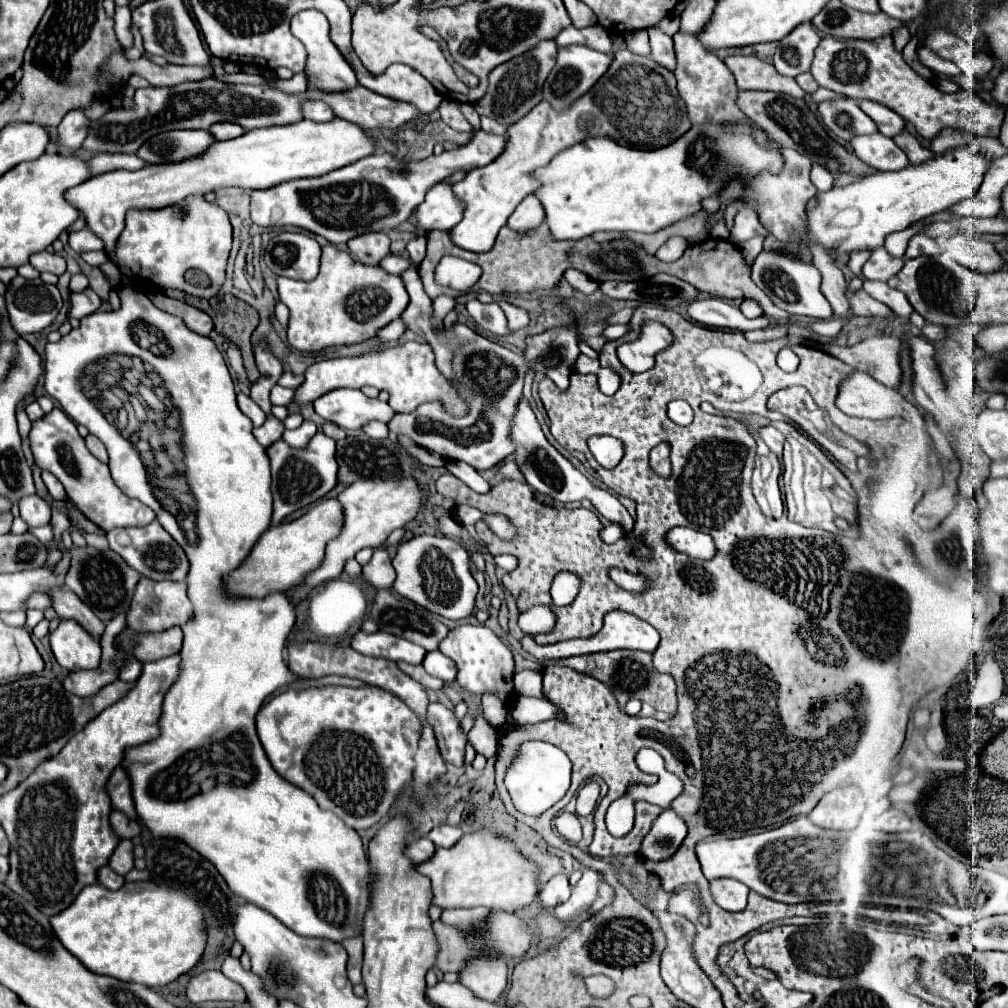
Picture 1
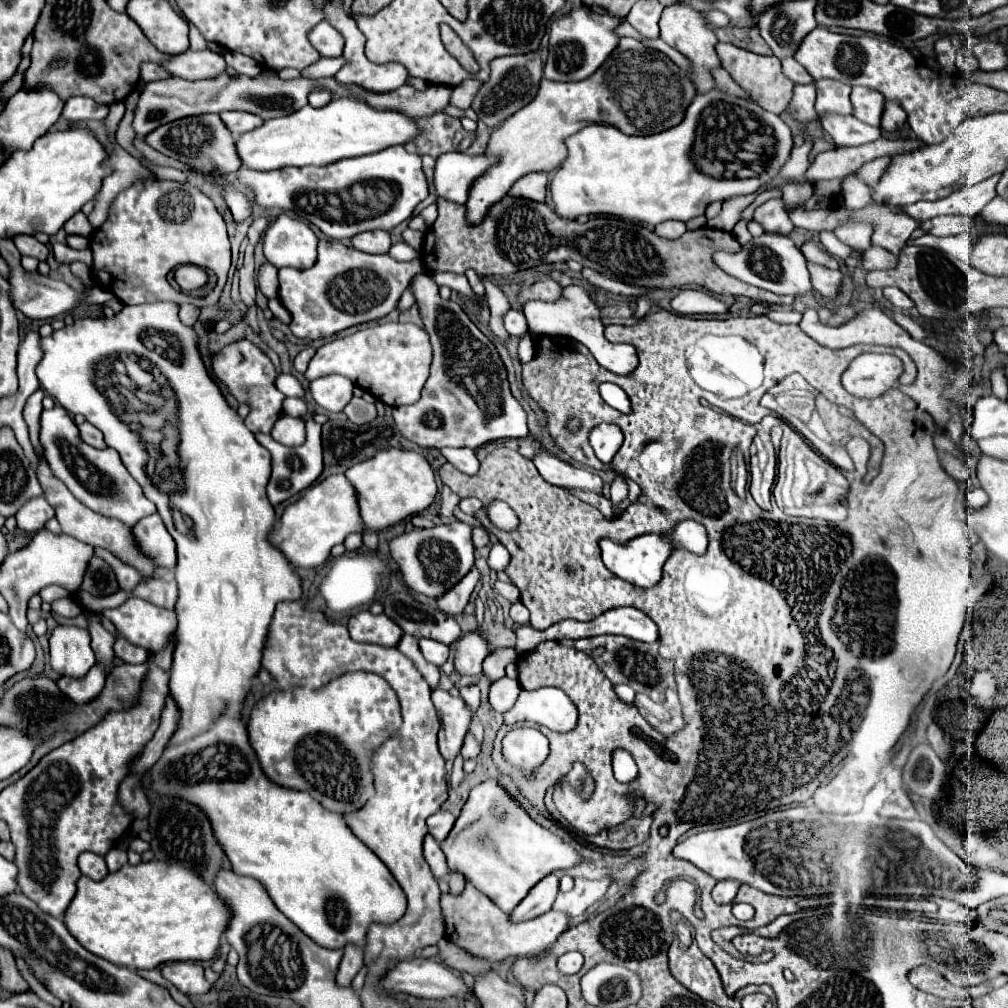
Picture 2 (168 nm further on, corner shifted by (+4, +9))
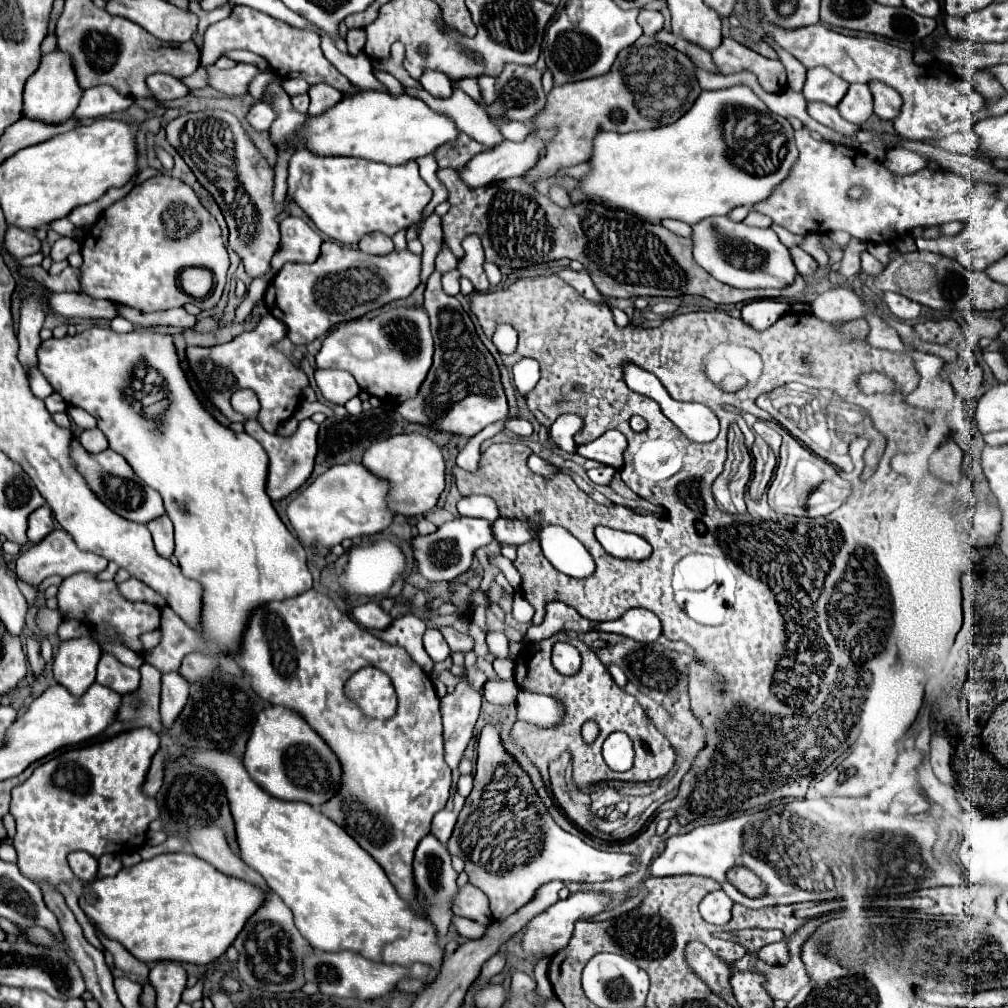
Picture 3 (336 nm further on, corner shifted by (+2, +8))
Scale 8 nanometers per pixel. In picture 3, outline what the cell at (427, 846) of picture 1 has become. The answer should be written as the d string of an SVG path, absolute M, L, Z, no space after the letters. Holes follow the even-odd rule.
M427 834L419 842L415 850L415 860L413 860L413 874L417 876L417 884L421 886L421 890L425 890L425 898L429 898L429 920L437 930L437 938L443 938L449 930L451 916L453 916L453 912L449 912L449 902L457 892L457 884L455 884L457 872L451 866L451 856L447 848L433 834Z

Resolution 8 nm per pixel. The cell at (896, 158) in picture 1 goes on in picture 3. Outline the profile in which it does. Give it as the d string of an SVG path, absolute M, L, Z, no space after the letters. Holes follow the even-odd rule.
M809 102L809 104L807 104L807 110L809 110L809 114L811 114L817 122L833 128L833 130L839 132L839 134L855 136L855 134L861 130L861 126L857 126L857 124L853 124L853 122L845 122L845 118L841 118L839 110L833 108L833 106L825 106L825 104L821 104L821 102Z

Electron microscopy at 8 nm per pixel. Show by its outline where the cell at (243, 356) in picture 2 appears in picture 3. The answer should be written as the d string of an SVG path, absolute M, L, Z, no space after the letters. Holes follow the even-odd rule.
M270 312L265 314L259 322L259 326L251 332L243 332L241 336L233 338L227 344L219 344L213 348L187 348L187 360L189 366L205 392L209 394L211 402L231 420L231 422L247 422L245 416L233 410L229 398L233 390L237 388L251 388L261 404L261 410L257 414L257 422L267 430L275 432L275 428L293 416L297 404L301 402L301 388L309 384L305 372L301 368L295 368L287 356L283 356L279 350L273 348L275 342L287 336L287 328L281 320L277 320Z

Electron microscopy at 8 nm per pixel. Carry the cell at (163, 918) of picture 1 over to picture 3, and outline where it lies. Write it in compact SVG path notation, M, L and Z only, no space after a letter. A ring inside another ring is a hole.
M177 852L159 854L137 866L121 868L115 876L87 882L81 890L79 906L101 934L121 942L141 962L175 960L205 966L215 962L229 948L247 918L261 906L263 898L265 896L257 886L225 876L193 854Z

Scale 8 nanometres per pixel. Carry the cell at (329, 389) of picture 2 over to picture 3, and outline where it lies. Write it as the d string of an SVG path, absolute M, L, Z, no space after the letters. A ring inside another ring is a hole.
M315 370L315 382L323 398L331 404L343 406L347 400L359 394L355 378L345 370Z

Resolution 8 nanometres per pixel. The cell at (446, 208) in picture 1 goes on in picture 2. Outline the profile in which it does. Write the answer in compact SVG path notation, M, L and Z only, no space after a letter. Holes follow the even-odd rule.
M445 153L435 165L435 191L437 197L463 205L469 189L477 177L481 177L489 165L495 165L493 155L467 155L467 153Z

